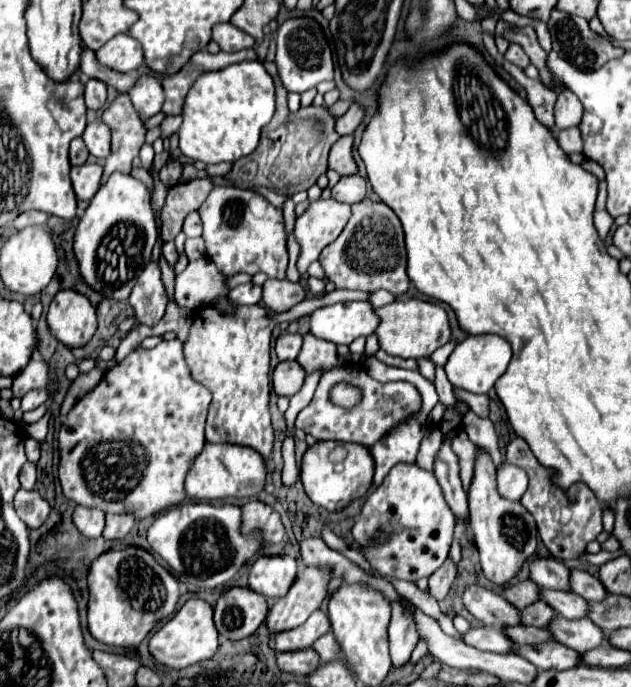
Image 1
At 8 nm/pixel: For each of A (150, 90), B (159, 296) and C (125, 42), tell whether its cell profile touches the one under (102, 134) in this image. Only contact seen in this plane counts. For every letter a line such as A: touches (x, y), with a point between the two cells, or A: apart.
A: apart
B: apart
C: apart

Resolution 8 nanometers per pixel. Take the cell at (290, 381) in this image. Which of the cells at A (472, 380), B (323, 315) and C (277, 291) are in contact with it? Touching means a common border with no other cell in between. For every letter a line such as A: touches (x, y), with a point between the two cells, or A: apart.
A: apart
B: apart
C: apart

